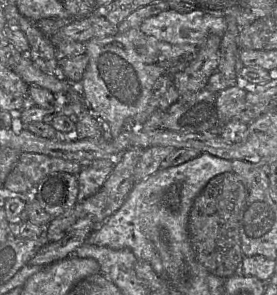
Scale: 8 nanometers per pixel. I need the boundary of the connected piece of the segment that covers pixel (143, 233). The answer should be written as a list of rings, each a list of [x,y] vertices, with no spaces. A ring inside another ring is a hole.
[[[200,152],[182,164],[159,169],[141,181],[135,182],[122,206],[104,223],[95,226],[85,243],[112,249],[130,249],[137,259],[150,263],[155,273],[164,277],[166,269],[169,268],[171,253],[177,257],[183,273],[185,272],[183,254],[187,257],[187,265],[193,254],[187,229],[193,201],[213,177],[231,170],[231,160],[208,152]],[[173,189],[176,189],[178,194],[178,204],[174,207],[169,204],[169,193]],[[164,232],[167,234],[169,246],[164,240]]]

